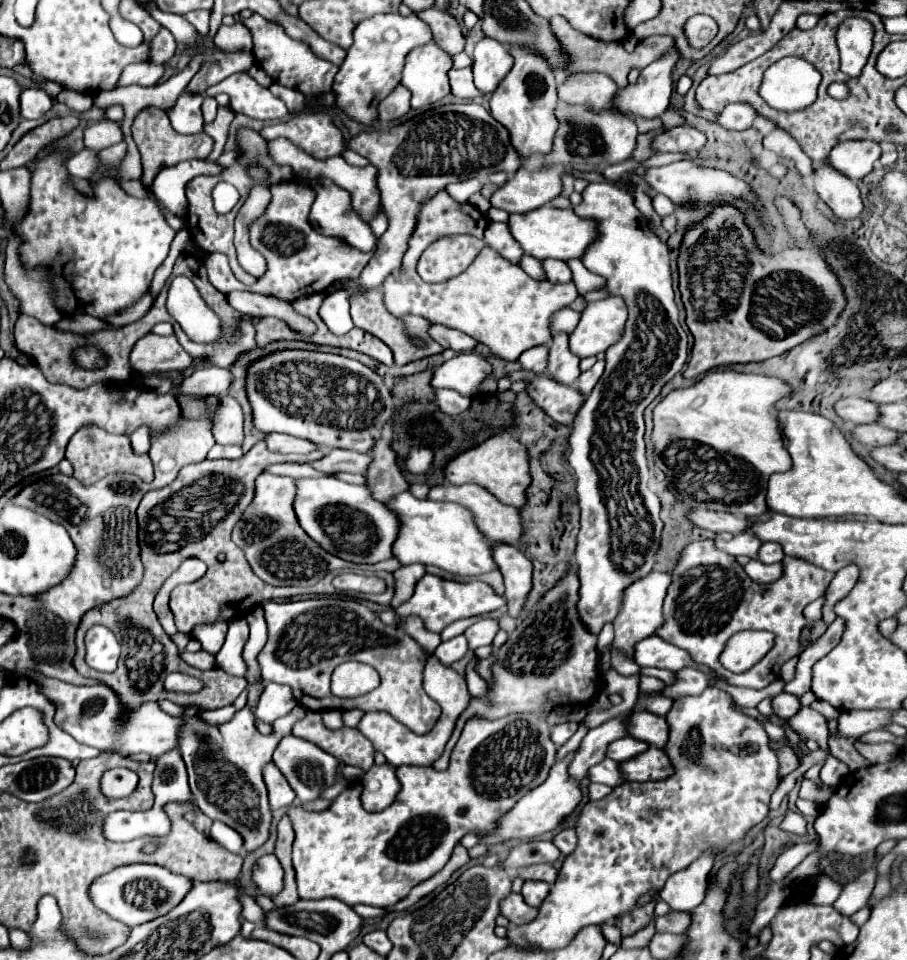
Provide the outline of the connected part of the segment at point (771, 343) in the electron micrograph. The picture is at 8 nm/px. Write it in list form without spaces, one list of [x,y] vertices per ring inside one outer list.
[[[718,206],[702,224],[698,226],[690,226],[690,230],[686,232],[684,236],[684,242],[680,246],[680,256],[678,256],[678,272],[680,272],[680,292],[682,292],[682,302],[684,302],[684,308],[686,308],[686,324],[694,336],[694,346],[692,346],[692,352],[690,352],[690,362],[688,362],[688,368],[682,372],[684,378],[696,378],[712,368],[718,368],[718,366],[730,366],[730,364],[748,364],[748,362],[762,362],[762,360],[768,360],[768,358],[774,358],[774,356],[780,356],[784,354],[786,350],[798,346],[800,342],[808,340],[810,336],[814,334],[820,334],[824,332],[826,328],[830,328],[832,324],[836,324],[838,320],[838,314],[842,312],[846,300],[844,300],[844,294],[842,294],[842,288],[840,288],[840,282],[836,280],[836,276],[832,274],[832,270],[828,268],[828,264],[824,262],[824,258],[818,254],[816,248],[788,248],[780,254],[774,254],[774,256],[764,256],[756,244],[754,244],[754,236],[752,232],[746,228],[742,216],[738,210],[734,210],[732,206]]]

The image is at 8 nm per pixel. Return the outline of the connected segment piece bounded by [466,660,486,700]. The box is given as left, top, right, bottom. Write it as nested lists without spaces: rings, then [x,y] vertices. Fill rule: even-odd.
[[[472,660],[470,666],[468,666],[468,670],[466,670],[468,690],[470,690],[472,698],[482,698],[482,700],[486,700],[486,684],[480,680],[480,676],[478,676],[476,670],[474,670],[474,666],[476,666],[476,660]]]

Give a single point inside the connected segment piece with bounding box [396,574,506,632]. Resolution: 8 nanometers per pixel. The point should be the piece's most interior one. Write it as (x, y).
(438, 602)

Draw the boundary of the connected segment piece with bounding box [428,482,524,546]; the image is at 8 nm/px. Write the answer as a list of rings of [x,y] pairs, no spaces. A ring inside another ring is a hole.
[[[444,482],[440,486],[430,488],[428,494],[430,500],[438,500],[438,502],[458,502],[466,508],[472,510],[472,514],[476,516],[476,524],[480,524],[480,530],[488,536],[490,542],[502,542],[502,544],[510,544],[510,546],[520,546],[520,540],[524,536],[524,526],[522,526],[522,516],[520,510],[508,504],[502,504],[492,492],[488,492],[486,488],[478,486],[478,484],[462,484],[462,486],[454,486],[450,482]]]

